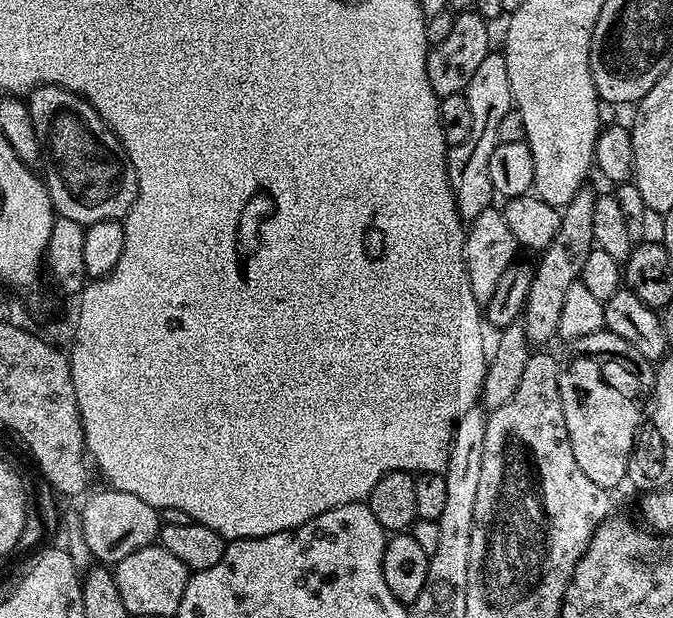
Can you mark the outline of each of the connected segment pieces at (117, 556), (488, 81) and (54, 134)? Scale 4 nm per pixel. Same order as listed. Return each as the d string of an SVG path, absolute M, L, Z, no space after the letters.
M109 487L107 491L93 491L79 513L82 534L86 538L86 546L93 561L104 566L114 566L119 560L126 558L126 554L134 554L134 550L153 543L157 539L162 521L159 511L138 498L138 495L124 493L113 487Z
M490 50L486 58L470 78L466 93L470 102L470 138L461 144L453 144L448 150L448 181L458 206L461 220L471 222L482 210L493 207L494 193L490 186L490 154L494 154L498 138L498 125L508 112L513 111L510 78L506 78L506 58L503 51Z
M42 84L27 93L26 103L30 118L34 118L34 130L38 130L38 142L42 153L42 179L48 185L48 193L56 216L65 216L85 226L103 220L123 221L136 200L138 182L136 171L122 146L120 137L100 117L89 100L76 92L57 84Z

